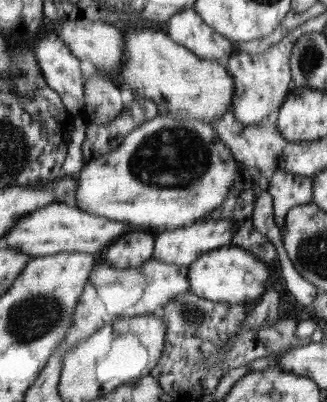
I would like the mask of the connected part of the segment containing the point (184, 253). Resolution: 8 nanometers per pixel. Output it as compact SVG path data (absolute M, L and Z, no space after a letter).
M210 216L205 221L196 221L189 226L167 230L155 235L152 258L188 267L202 253L234 244L238 228L240 225L236 225L235 221L214 220Z

